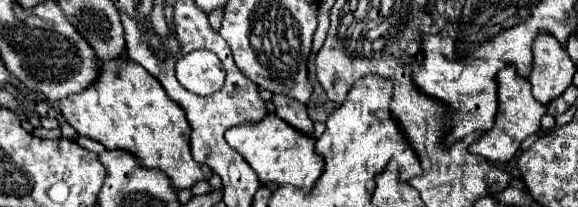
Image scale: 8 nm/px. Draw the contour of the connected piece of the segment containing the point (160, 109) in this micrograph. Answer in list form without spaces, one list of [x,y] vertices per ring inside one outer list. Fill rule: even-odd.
[[[126,56],[112,60],[98,58],[96,78],[80,92],[58,102],[50,102],[50,106],[56,106],[78,134],[98,140],[108,150],[128,150],[146,168],[160,168],[172,178],[176,190],[192,188],[194,182],[208,180],[212,176],[210,168],[206,164],[198,164],[190,154],[192,126],[186,112],[168,98],[166,90],[160,82],[156,82],[156,78],[152,78],[152,74]]]

